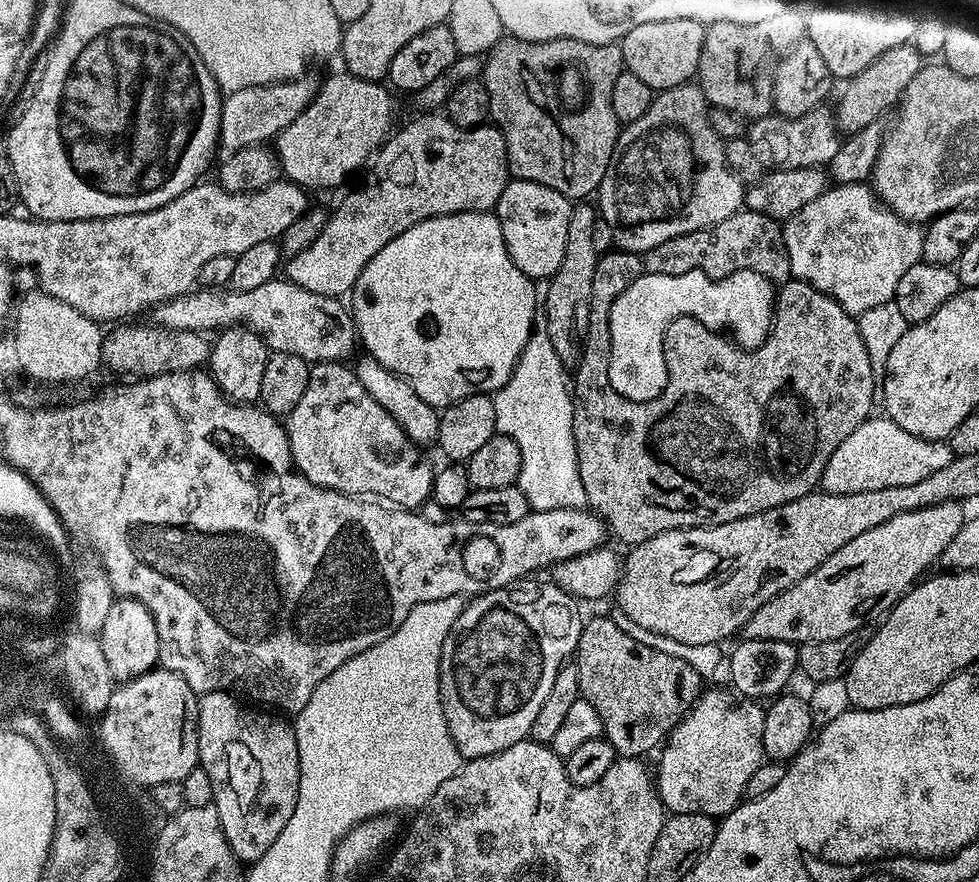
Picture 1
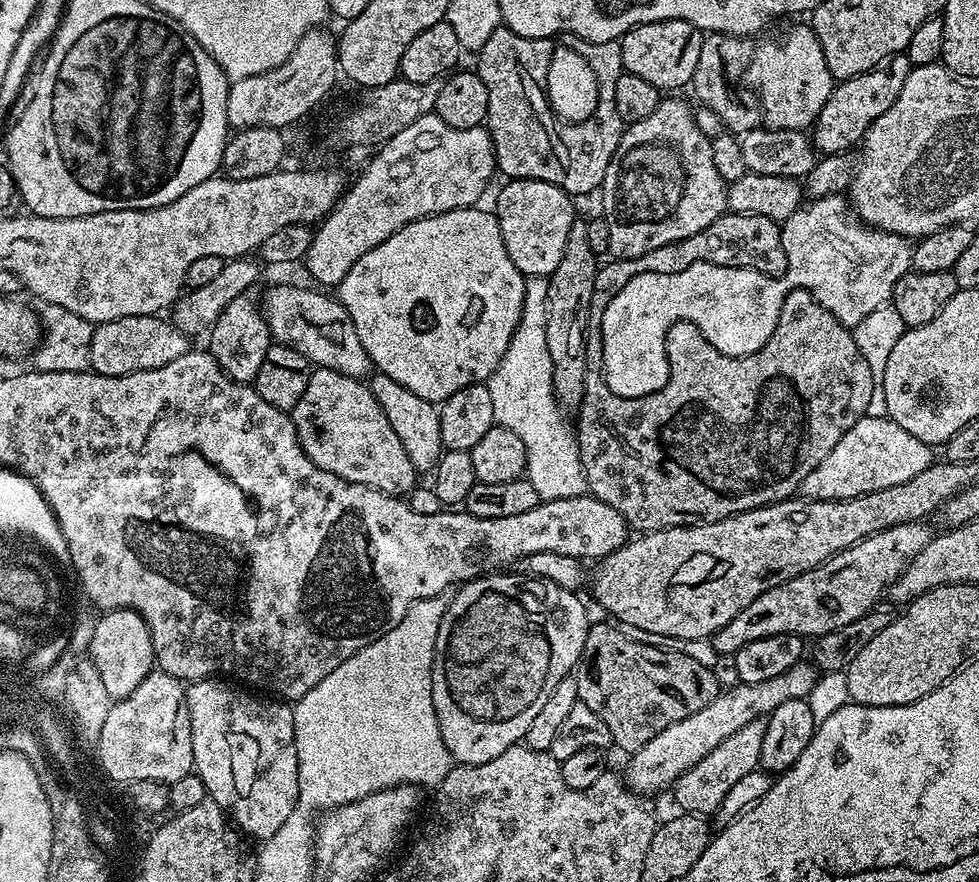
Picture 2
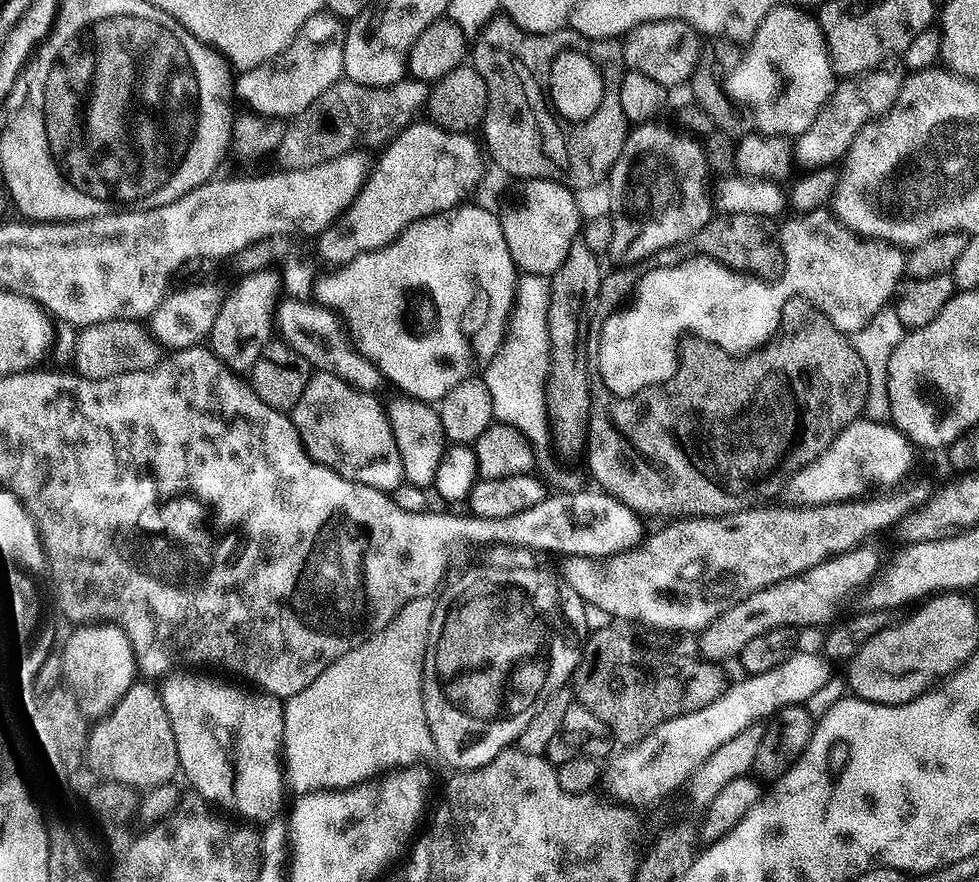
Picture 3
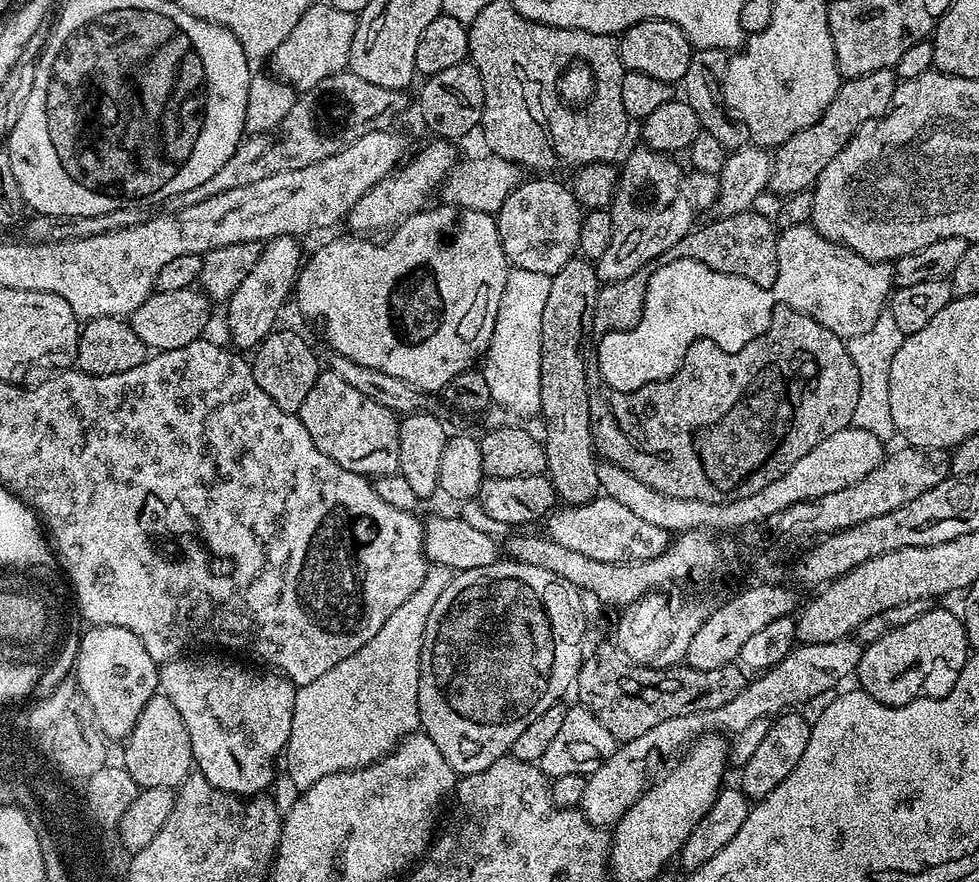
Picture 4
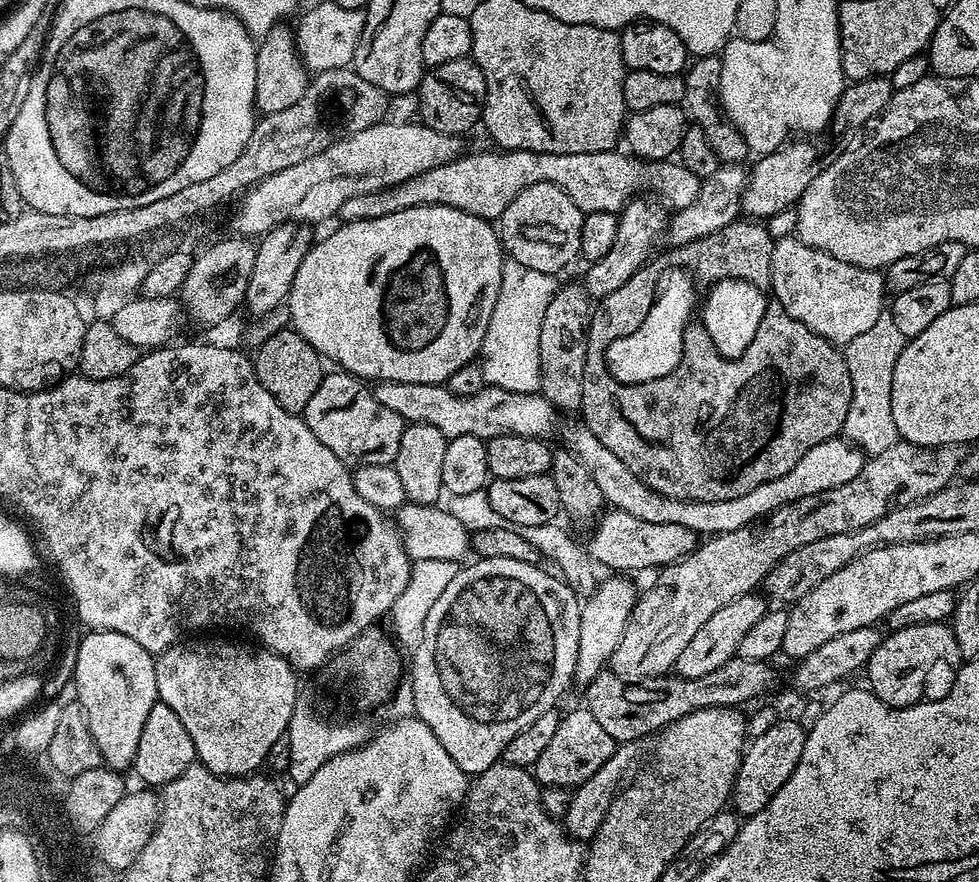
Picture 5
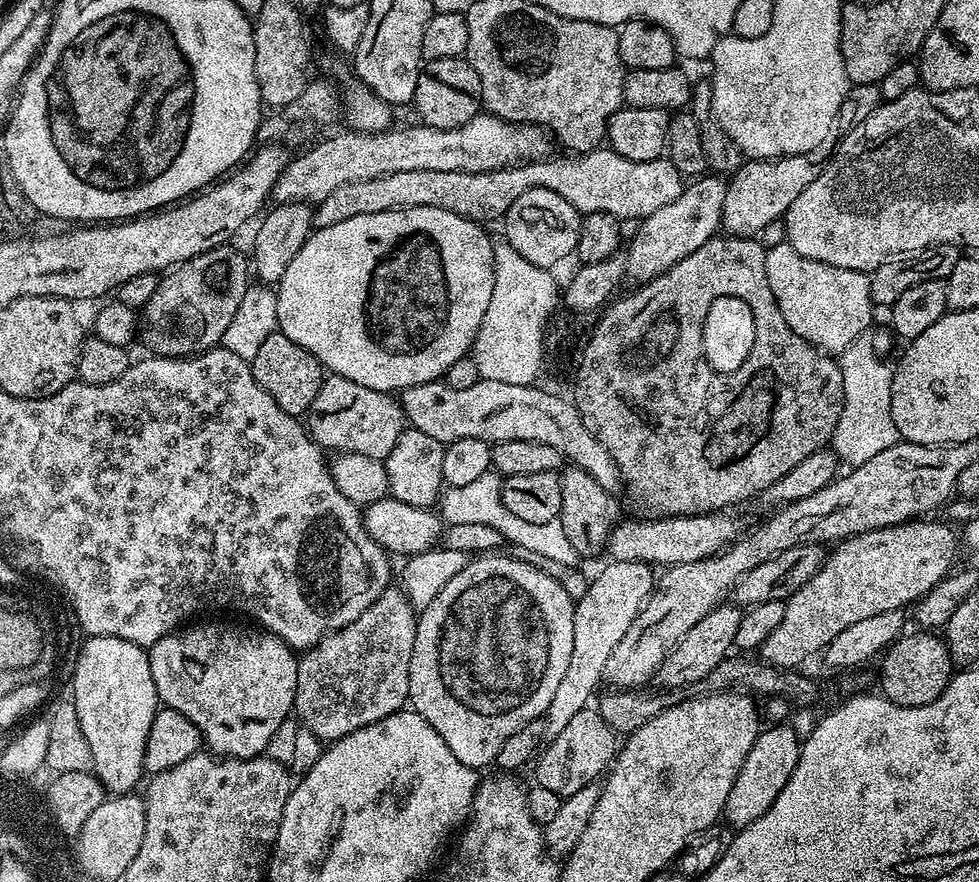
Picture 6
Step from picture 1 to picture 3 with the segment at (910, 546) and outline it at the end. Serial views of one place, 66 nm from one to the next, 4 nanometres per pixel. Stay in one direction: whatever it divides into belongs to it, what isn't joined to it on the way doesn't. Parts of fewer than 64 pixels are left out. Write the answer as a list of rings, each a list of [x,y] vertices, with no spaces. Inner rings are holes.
[[[858,546],[841,556],[831,556],[829,560],[822,561],[818,566],[806,570],[797,576],[786,578],[777,584],[766,586],[754,594],[750,594],[742,602],[730,606],[710,626],[699,633],[699,655],[703,659],[713,662],[725,662],[731,658],[739,657],[746,642],[758,638],[758,634],[766,634],[766,630],[775,628],[812,628],[815,624],[822,624],[830,619],[839,608],[840,603],[851,594],[855,588],[862,584],[867,585],[877,575],[876,556],[866,549]]]

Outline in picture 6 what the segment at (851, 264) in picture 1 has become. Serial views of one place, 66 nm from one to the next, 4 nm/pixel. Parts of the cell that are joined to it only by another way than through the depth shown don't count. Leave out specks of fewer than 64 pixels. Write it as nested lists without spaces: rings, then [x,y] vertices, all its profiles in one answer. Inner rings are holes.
[[[777,242],[765,254],[766,278],[776,299],[776,309],[794,334],[820,349],[825,354],[839,354],[855,340],[861,339],[872,320],[872,295],[870,276],[855,272],[814,258],[802,258],[794,246]]]

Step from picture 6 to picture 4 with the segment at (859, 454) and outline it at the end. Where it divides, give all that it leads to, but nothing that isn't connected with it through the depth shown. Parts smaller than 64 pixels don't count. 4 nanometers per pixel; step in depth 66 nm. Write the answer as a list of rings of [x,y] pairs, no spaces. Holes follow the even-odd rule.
[[[886,310],[866,330],[866,334],[847,337],[846,343],[848,353],[858,366],[858,380],[860,382],[860,393],[858,394],[858,406],[856,416],[862,420],[863,427],[869,432],[877,434],[883,433],[884,427],[889,427],[892,415],[890,414],[890,390],[888,389],[888,379],[890,378],[890,362],[894,362],[894,354],[898,354],[898,346],[902,346],[906,333],[898,330],[898,322],[894,322],[894,314]]]

